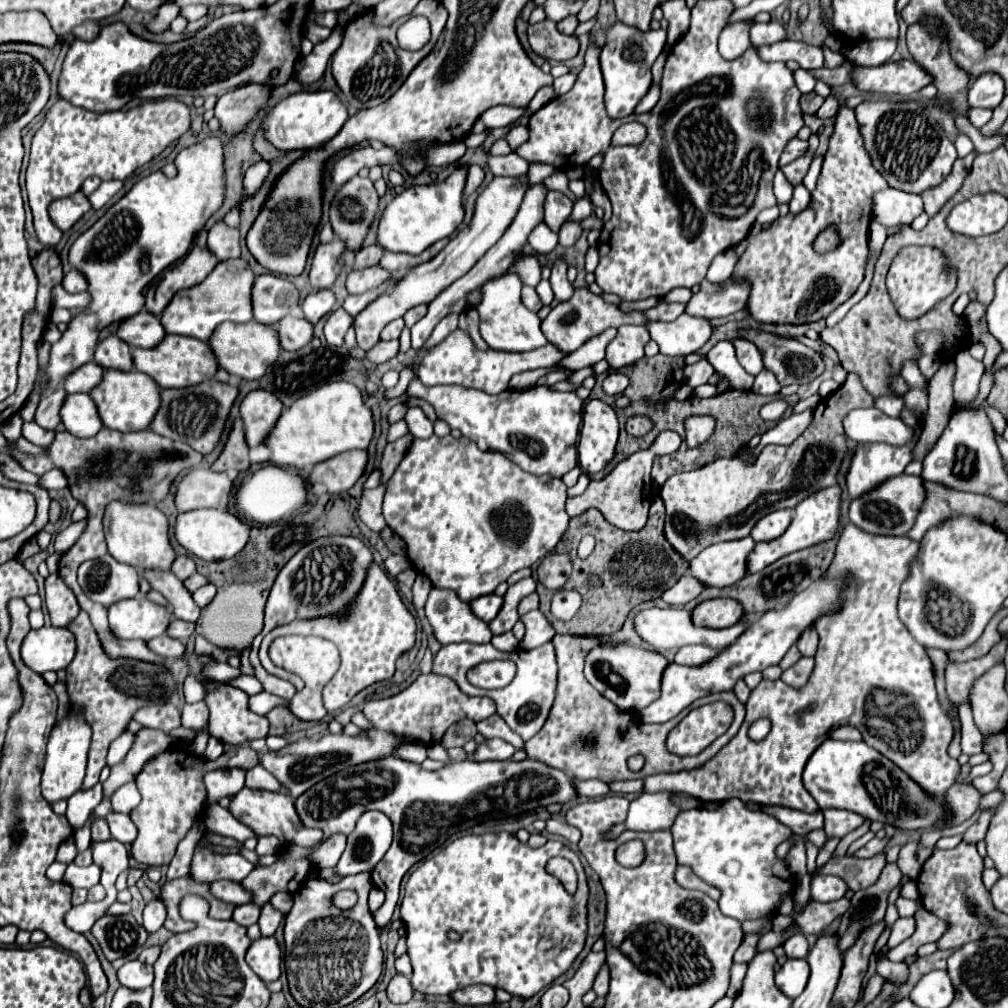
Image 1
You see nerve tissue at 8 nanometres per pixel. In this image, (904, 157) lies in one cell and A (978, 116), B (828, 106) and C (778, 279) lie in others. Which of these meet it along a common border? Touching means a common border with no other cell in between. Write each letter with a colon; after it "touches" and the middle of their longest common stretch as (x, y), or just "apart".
A: apart
B: apart
C: touches (867, 151)

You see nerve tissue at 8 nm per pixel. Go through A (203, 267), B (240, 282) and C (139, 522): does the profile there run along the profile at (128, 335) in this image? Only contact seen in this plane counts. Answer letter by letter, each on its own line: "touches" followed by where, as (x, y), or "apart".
A: touches (150, 312)
B: touches (162, 325)
C: apart

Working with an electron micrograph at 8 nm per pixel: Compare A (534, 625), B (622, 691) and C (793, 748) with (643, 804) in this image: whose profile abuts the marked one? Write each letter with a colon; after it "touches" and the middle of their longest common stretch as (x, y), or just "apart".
A: apart
B: apart
C: touches (658, 792)

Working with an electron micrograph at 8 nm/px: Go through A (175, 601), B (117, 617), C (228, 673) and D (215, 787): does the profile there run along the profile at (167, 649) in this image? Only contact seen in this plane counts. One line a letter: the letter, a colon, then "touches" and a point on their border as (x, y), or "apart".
A: apart
B: touches (156, 637)
C: apart
D: apart

